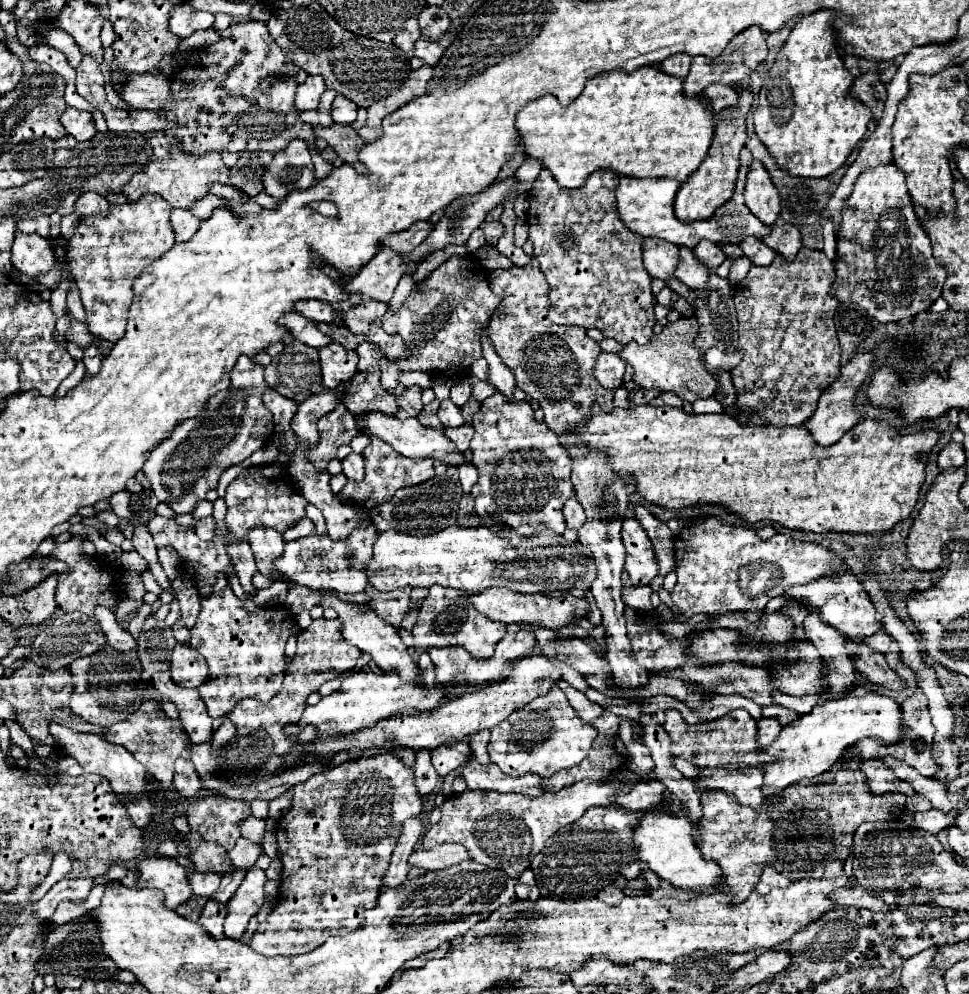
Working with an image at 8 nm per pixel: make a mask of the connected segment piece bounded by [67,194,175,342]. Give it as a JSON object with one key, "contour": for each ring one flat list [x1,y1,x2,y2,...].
{"contour":[[157,194,141,196,137,202,111,206,107,218,87,216,79,220,75,234,67,244,67,260,81,290,81,300,87,310,87,328,91,334,115,342,125,332,127,308,133,302,135,278,175,244,175,234,169,224,171,206]]}

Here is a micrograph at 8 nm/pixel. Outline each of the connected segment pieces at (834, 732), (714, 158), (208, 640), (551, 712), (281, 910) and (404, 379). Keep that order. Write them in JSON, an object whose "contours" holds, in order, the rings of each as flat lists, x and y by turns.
{"contours":[[[865,694,861,698,857,696,845,696,845,698,839,698,839,700,829,700,821,706,815,706,809,714,803,714,799,720,787,724,779,736,779,740,775,740,775,744,763,748,765,752,777,756,777,762,773,764,765,764,765,784,763,784,763,794,765,796,771,796,775,794,777,790,783,790,803,778,815,778,827,770,833,768,833,764,837,764,843,756,843,752,853,746,855,742,863,740,863,738,881,738,883,744,891,746,891,744,897,744,905,734,909,732,909,728,905,726,903,722,903,710,901,706,889,698,889,696,879,696,879,694]],[[743,88,739,92,739,102,731,108,723,108,721,112,715,114,715,136,711,142,711,148,699,166,695,174,687,178,685,184,681,184,677,196,675,196,674,213,677,219,682,222,697,222,697,220,707,220,711,214,723,206,725,202,731,200,735,192,735,182,737,182,737,170,739,170,739,152,747,140,747,112,751,108,751,92]],[[219,576,215,582,213,594,207,596,207,600,201,602,201,612,191,628,191,642,189,646,195,648,201,656,205,650,219,648,219,642,255,642,251,644,251,656,247,656,247,666,243,662,243,668,237,666,237,670,223,670,223,664,219,660,209,662,205,656,205,662,209,664,211,680,204,683,199,690,207,712,211,718,221,718,229,714,237,702,245,698,255,698,259,702,269,702,283,684,283,674,285,674,285,644,287,638,293,634,293,622,295,616,289,612,287,606,275,606,273,608,261,608,257,614,249,614,243,606,241,600,233,594,229,582,225,576]],[[555,684,545,696,539,696,515,710,507,720,499,722,491,730,489,756,509,776,533,772,543,778,551,778,555,772,573,768,585,760,595,736,597,730,577,716,577,712,569,706,565,692]],[[379,754,357,758,335,766,333,770,311,776,307,782,291,788,293,804,277,826,279,858,283,862,283,880,277,906,267,920,259,924,257,932,247,940,255,952,263,956,295,956,319,948,329,934,339,930,355,930,363,924,363,912,375,906,381,892,381,878,385,876,395,842,401,834,403,822,423,812,423,800,415,786,415,776,393,754]],[[403,371,399,376,399,384,410,387,412,385,419,385,423,389,432,388,433,377,424,372,407,372]]]}

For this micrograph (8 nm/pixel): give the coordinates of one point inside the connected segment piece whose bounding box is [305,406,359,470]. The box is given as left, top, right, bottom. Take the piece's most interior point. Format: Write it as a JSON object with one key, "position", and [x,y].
{"position":[337,428]}

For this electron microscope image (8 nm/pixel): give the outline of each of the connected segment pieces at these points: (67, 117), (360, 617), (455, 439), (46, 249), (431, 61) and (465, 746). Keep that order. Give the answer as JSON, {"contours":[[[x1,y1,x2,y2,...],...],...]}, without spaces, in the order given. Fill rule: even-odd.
{"contours":[[[67,106,67,110,63,112,61,124,65,126,67,134,71,134,77,142,87,142,97,134,93,114,85,112,85,110,71,108,71,106]],[[311,590,311,592,317,592,319,594,319,604,321,608,333,608,337,612,337,618,341,620,343,624,343,638,347,640,347,644,351,646,357,646,359,650,367,652,373,662,385,672,393,672,397,674,401,680,417,680,419,674,421,674,421,668,417,666,417,662,413,660,413,656,407,652,407,646,403,644,403,640,399,638,397,630,387,624,385,620,381,620,377,616,377,612,373,608,367,608,369,604,355,604,355,602,345,602,343,598,339,598,339,594,335,590]],[[463,424,463,426,457,426,457,428,445,428,443,432,445,432,445,436,459,448,461,454,463,454,465,450,469,450,469,442,471,442,471,438,473,438,473,426]],[[17,232,11,248,11,262,19,272,37,278,55,268,55,252,47,238]],[[417,40,411,54,425,60,427,66,435,66,439,62,439,58,443,56,443,48,435,42,429,42,429,40]],[[469,737,465,740,457,740,451,746,439,746,433,750,433,764,439,768,439,772,443,772,441,776,445,776,447,772,455,770,466,756,470,755],[439,752,445,752,445,758,439,758]]]}

